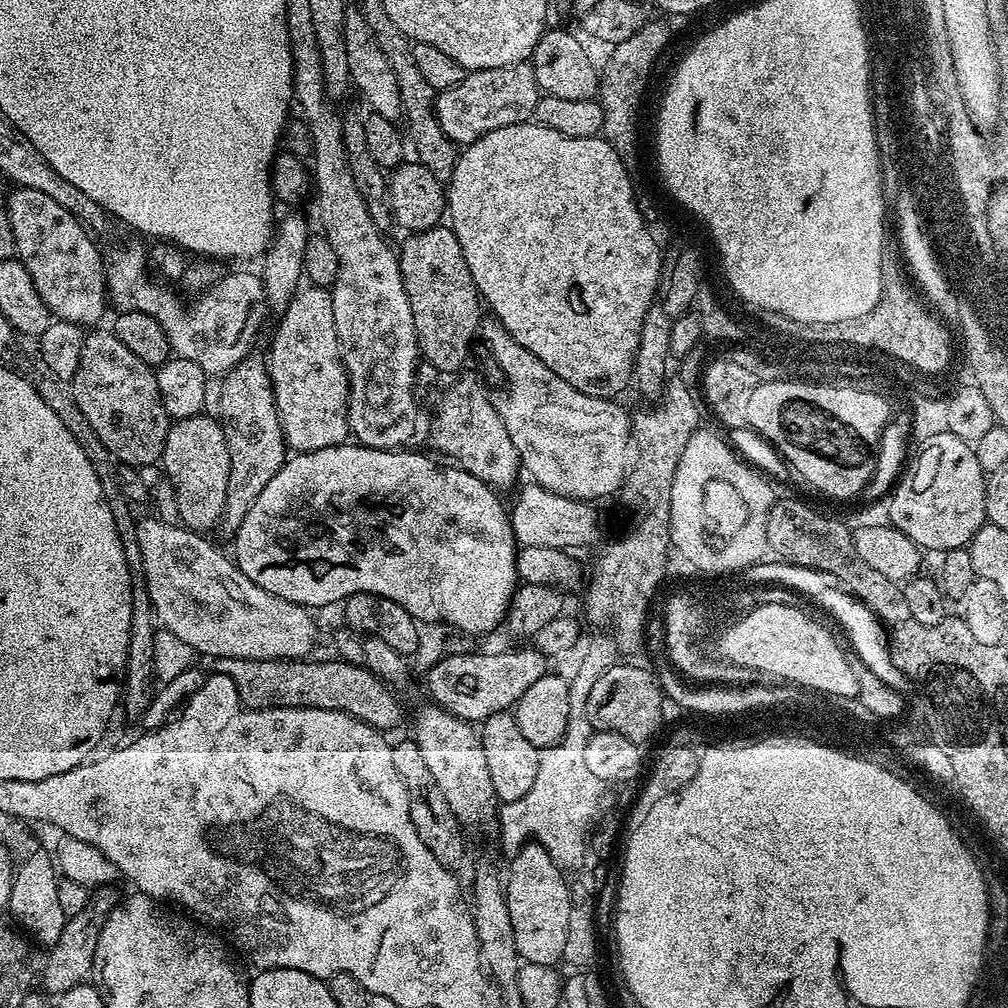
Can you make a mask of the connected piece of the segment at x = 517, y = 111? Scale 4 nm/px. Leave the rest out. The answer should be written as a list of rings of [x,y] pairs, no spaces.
[[[531,63],[494,66],[490,70],[468,72],[458,86],[436,93],[436,117],[446,138],[458,146],[467,146],[490,134],[490,130],[531,121],[541,95]]]

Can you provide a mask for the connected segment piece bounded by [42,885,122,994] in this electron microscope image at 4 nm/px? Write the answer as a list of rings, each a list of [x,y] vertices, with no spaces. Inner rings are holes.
[[[104,885],[93,889],[93,896],[84,905],[84,909],[67,917],[65,925],[62,926],[61,937],[46,952],[48,961],[44,964],[44,985],[42,985],[45,993],[65,992],[74,986],[85,983],[93,975],[100,931],[108,915],[116,909],[116,905],[122,899],[122,894],[119,894],[117,890],[115,885]]]

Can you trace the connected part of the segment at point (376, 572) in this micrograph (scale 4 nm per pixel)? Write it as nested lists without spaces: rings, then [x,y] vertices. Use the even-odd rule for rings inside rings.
[[[345,442],[338,446],[330,446],[326,450],[313,452],[298,452],[291,458],[285,459],[284,465],[266,482],[262,494],[254,498],[246,518],[242,518],[242,526],[236,532],[234,543],[236,565],[262,590],[274,594],[278,598],[286,598],[286,602],[301,604],[309,610],[324,608],[327,604],[339,605],[349,596],[365,592],[378,594],[382,598],[390,598],[390,602],[398,602],[402,610],[406,610],[417,622],[428,624],[448,623],[452,630],[459,630],[469,637],[477,638],[483,632],[492,632],[496,627],[505,623],[508,615],[508,605],[512,602],[512,595],[518,587],[516,574],[516,554],[518,543],[512,532],[509,513],[506,506],[500,502],[497,489],[491,488],[486,482],[474,478],[466,470],[457,468],[451,462],[435,464],[428,456],[420,452],[409,450],[389,450],[386,448],[368,448],[365,444]]]

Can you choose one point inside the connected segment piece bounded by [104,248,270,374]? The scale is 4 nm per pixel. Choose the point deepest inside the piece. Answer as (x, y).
(217, 330)

